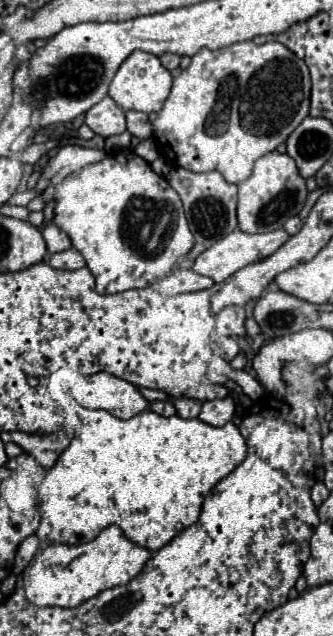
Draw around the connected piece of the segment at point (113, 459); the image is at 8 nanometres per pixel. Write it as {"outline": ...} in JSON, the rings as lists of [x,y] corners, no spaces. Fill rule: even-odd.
{"outline":[[[81,406],[75,408],[81,426],[71,444],[47,470],[43,484],[37,490],[37,510],[41,514],[41,522],[35,534],[39,540],[69,546],[85,544],[97,538],[103,528],[117,524],[129,540],[151,552],[157,552],[181,530],[197,522],[201,504],[209,490],[231,474],[231,470],[235,470],[247,456],[247,444],[233,422],[217,428],[201,422],[199,418],[185,420],[177,414],[165,418],[153,410],[143,410],[129,420],[119,420],[105,410],[89,410]]]}

